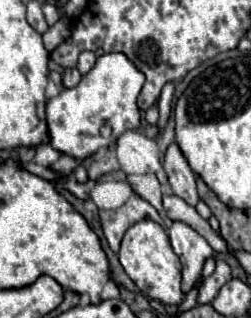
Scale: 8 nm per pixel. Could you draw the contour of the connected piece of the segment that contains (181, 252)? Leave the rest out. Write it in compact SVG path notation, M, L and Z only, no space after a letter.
M175 221L173 227L169 229L169 239L171 239L173 251L177 253L183 265L181 289L187 295L199 281L203 263L207 257L213 255L213 249L197 231L193 231L189 225L179 223L179 221Z

